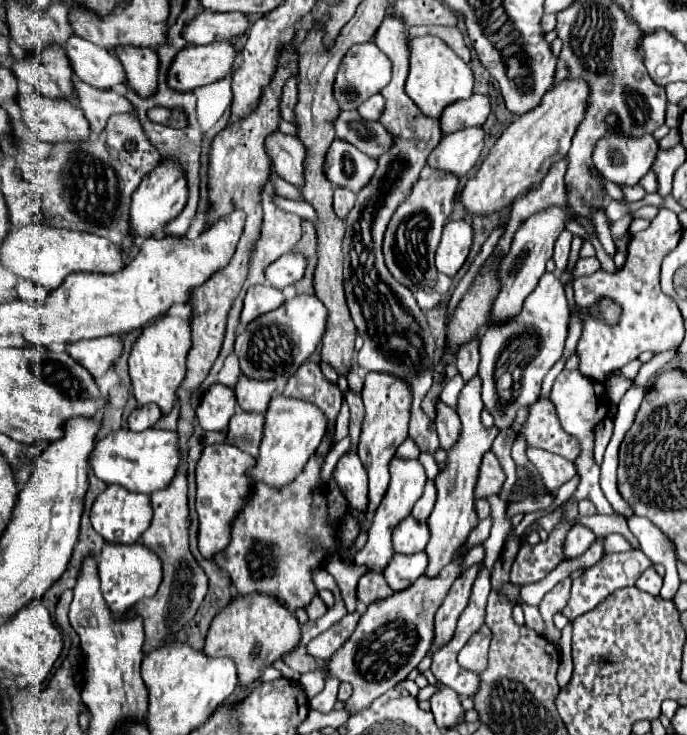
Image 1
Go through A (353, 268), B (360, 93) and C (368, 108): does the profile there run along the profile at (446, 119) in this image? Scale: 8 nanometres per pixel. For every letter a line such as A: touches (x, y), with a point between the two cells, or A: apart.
A: touches (440, 127)
B: apart
C: apart

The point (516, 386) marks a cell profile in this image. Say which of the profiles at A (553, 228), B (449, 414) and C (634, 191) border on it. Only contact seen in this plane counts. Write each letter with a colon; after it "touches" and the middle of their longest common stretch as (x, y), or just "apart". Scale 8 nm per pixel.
A: touches (521, 308)
B: apart
C: apart

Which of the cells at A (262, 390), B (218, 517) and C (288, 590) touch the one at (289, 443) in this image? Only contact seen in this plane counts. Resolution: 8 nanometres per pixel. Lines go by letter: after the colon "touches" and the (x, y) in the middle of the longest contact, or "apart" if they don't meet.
A: touches (269, 402)
B: touches (248, 470)
C: touches (288, 483)

